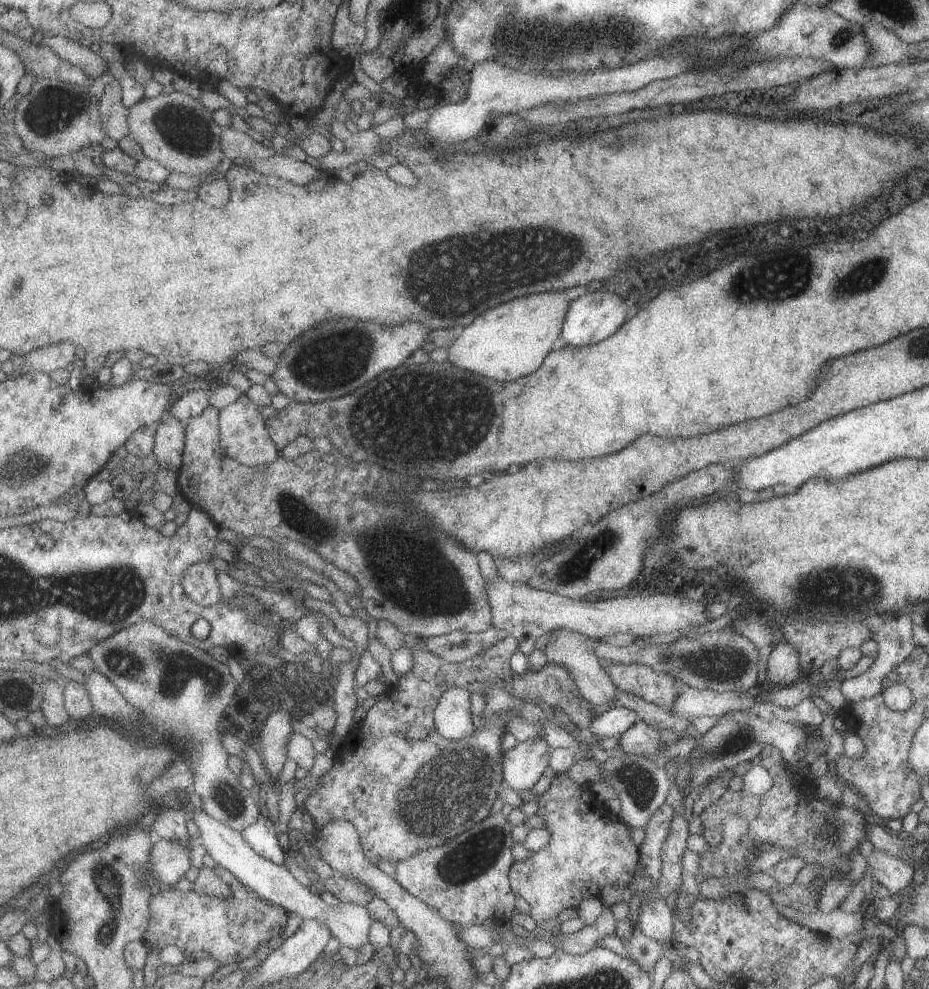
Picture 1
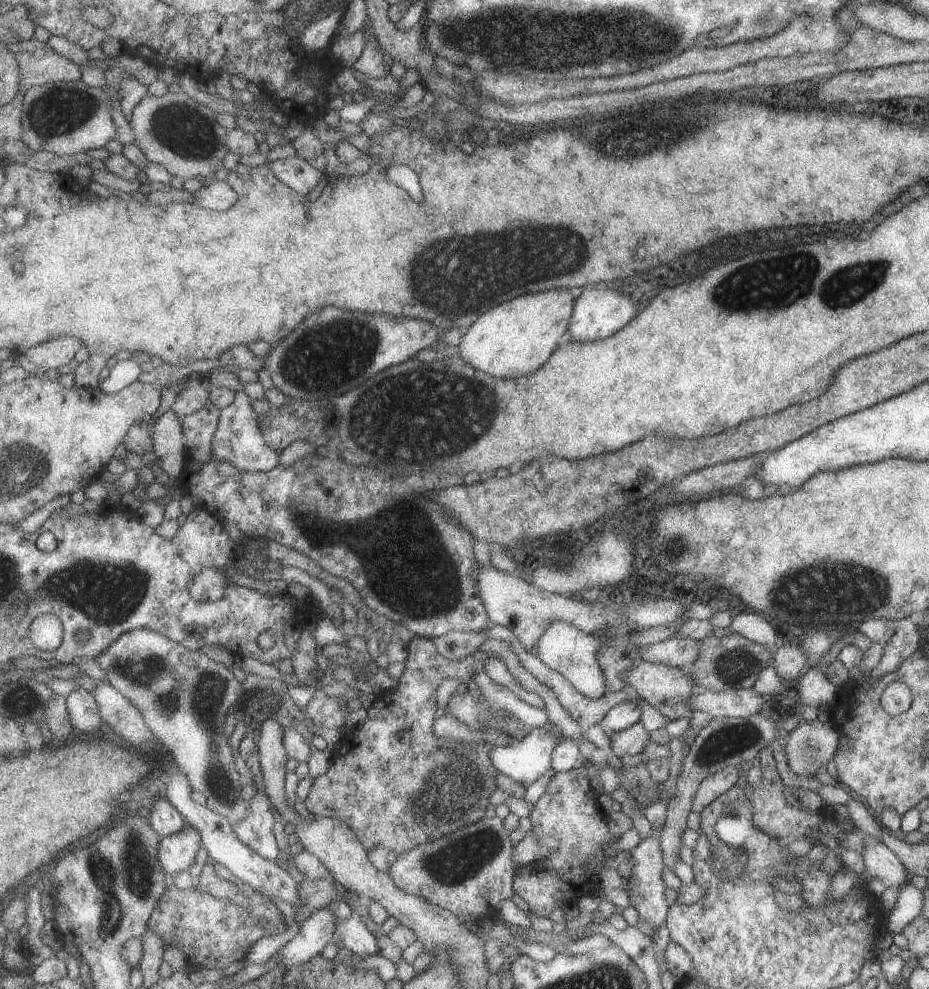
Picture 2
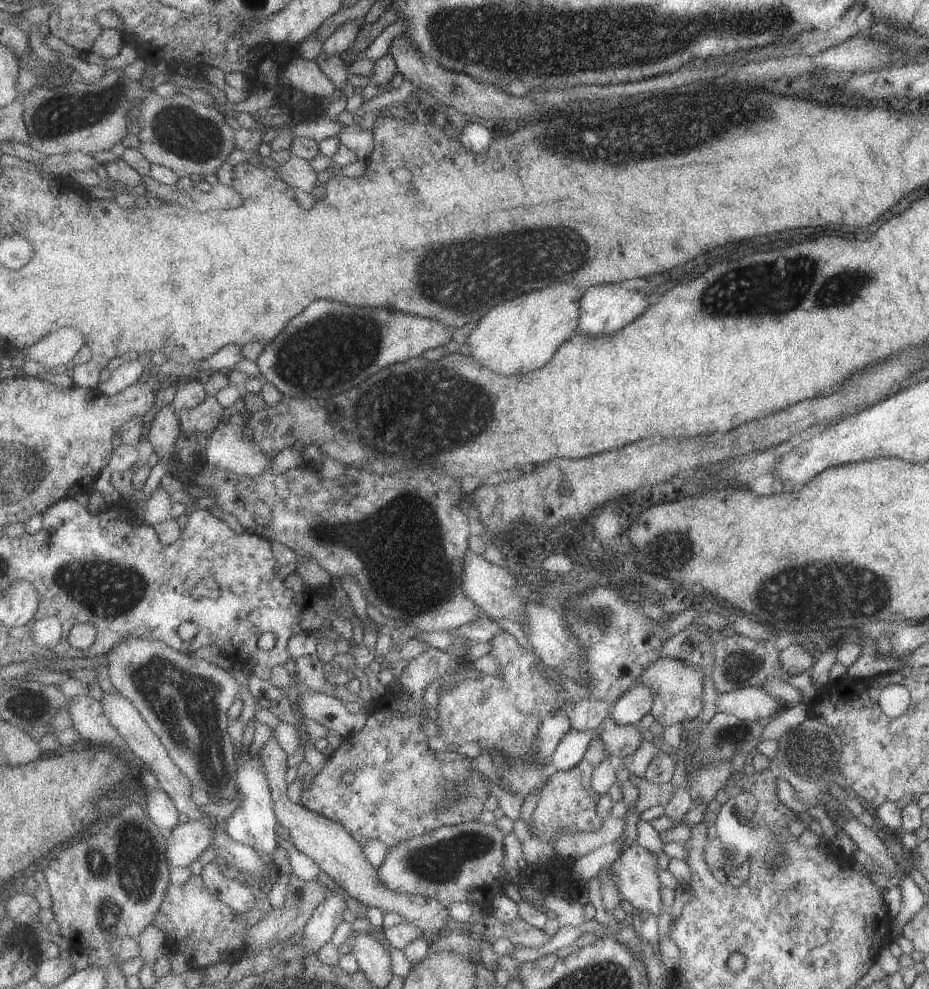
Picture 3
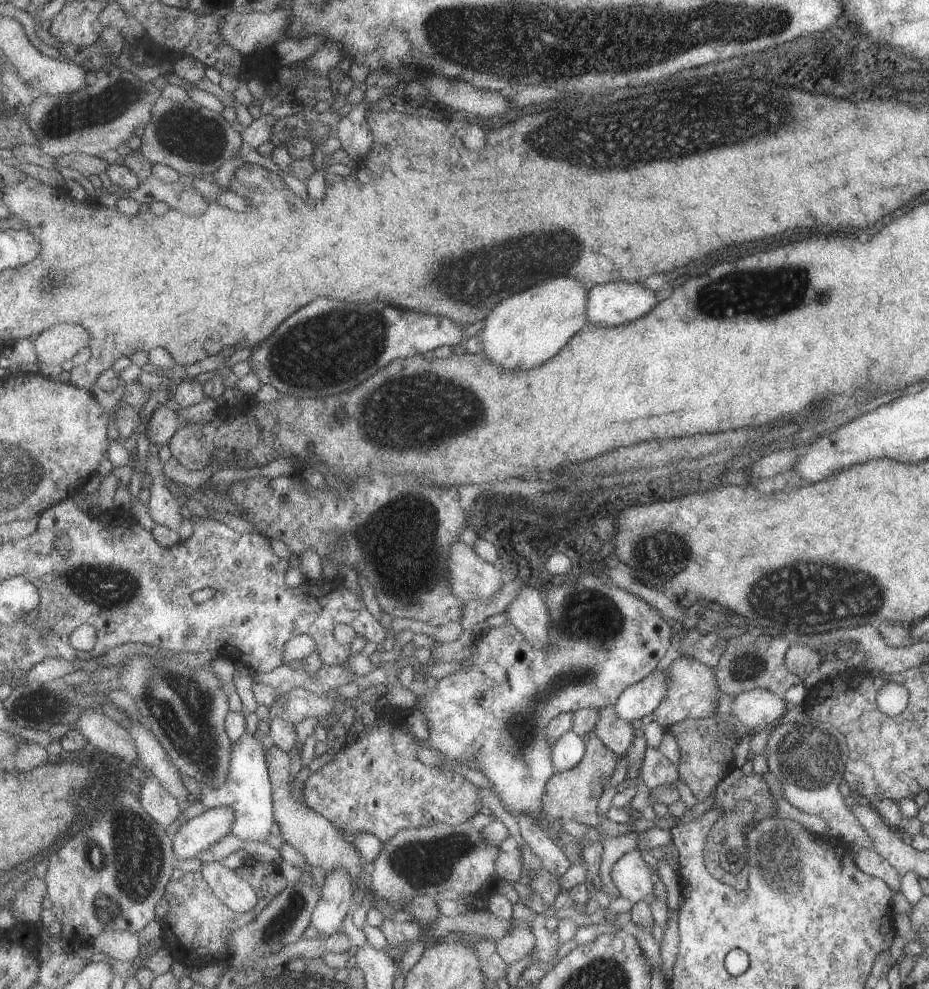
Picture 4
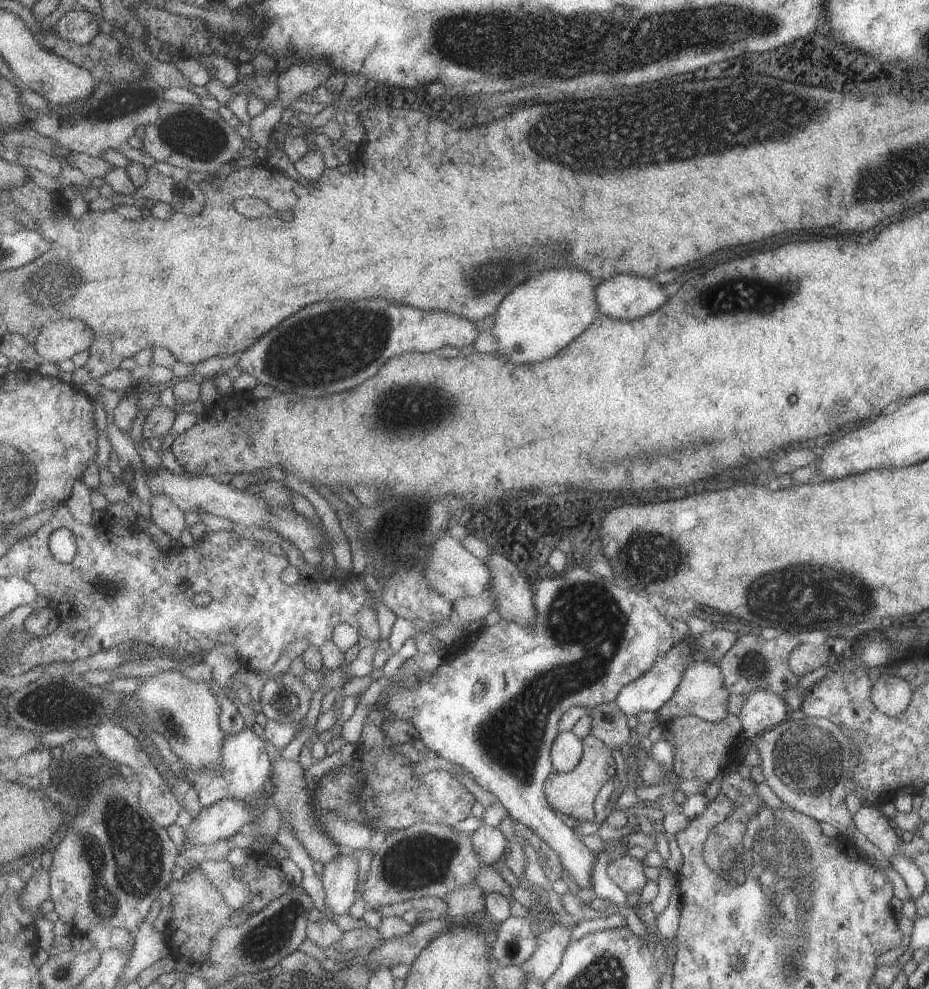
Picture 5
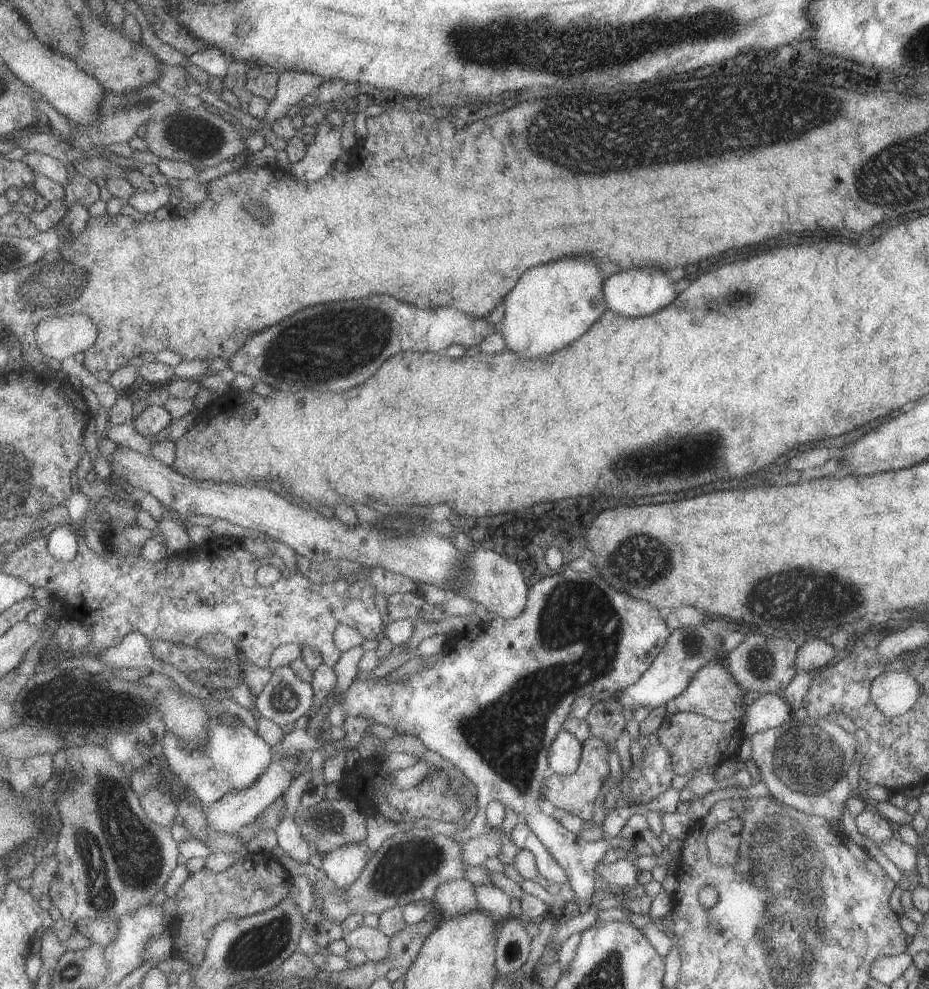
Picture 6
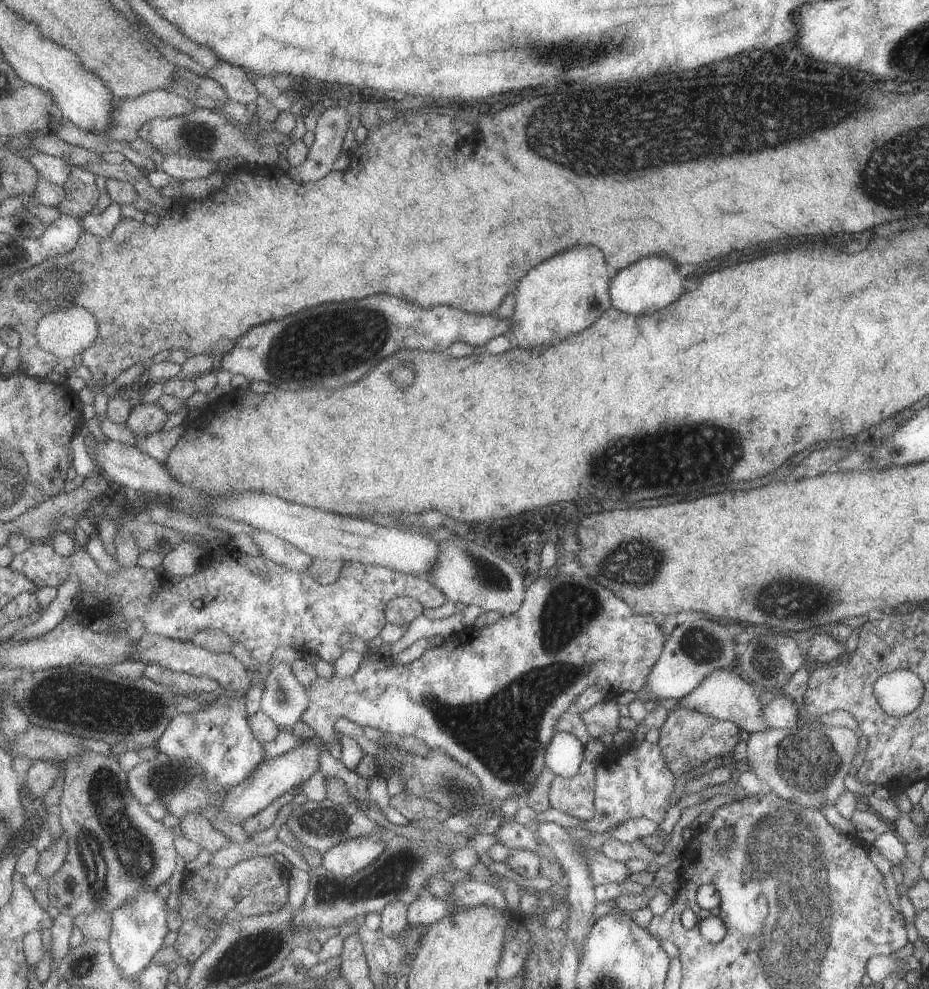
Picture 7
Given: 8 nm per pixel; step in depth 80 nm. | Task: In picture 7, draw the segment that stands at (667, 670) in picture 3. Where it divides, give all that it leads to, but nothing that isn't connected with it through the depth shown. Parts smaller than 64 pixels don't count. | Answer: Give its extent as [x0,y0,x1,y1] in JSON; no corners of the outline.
[677,669,768,733]

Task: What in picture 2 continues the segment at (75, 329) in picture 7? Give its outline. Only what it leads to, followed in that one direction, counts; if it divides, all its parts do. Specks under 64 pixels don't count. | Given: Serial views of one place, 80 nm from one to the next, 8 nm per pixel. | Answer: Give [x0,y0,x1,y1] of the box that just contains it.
[25,335,84,373]

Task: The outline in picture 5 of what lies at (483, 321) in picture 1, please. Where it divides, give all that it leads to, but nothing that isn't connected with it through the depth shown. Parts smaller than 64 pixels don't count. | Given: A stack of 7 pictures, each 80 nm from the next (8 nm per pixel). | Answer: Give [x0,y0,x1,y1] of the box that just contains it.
[490,268,598,364]

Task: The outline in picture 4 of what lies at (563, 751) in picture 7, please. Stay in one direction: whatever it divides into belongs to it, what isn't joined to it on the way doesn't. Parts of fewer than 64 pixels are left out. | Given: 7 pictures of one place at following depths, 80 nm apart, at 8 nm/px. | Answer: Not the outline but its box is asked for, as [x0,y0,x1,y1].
[552,729,587,771]

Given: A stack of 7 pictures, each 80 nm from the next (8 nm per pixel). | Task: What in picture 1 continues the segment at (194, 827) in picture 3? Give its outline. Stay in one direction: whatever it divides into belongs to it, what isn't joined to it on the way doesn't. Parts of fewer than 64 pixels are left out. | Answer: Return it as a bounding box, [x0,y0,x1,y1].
[152,838,192,888]

